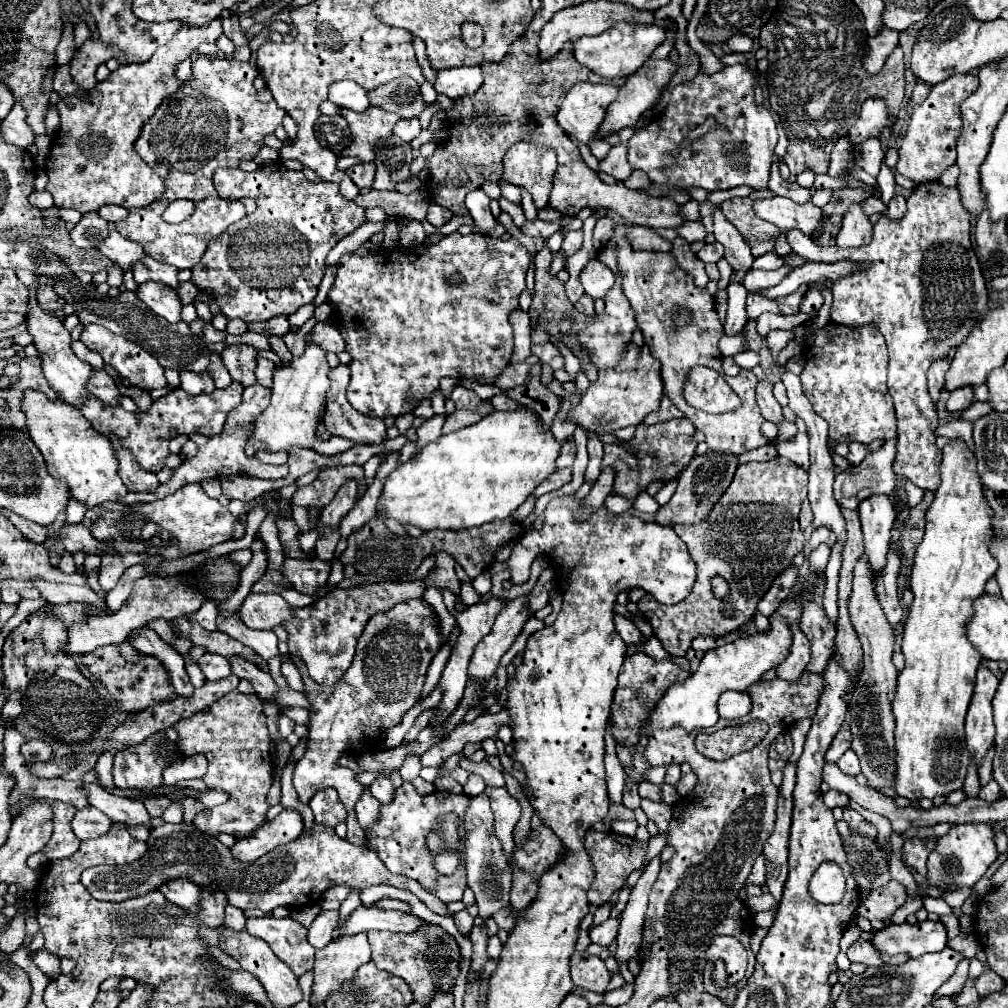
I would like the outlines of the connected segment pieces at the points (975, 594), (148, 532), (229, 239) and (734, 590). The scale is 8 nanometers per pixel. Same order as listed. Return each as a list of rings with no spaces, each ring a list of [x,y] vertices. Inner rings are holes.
[[[951,438],[943,448],[941,460],[941,486],[935,492],[935,500],[927,510],[927,528],[923,542],[917,546],[915,564],[911,570],[913,604],[909,618],[903,626],[903,656],[905,668],[897,678],[897,694],[893,700],[895,714],[895,780],[893,788],[899,796],[909,800],[921,800],[935,796],[947,796],[963,788],[963,780],[969,766],[969,754],[965,748],[957,748],[963,742],[963,722],[973,696],[975,672],[981,656],[965,638],[965,622],[973,614],[973,600],[985,594],[985,584],[997,572],[997,560],[991,556],[989,546],[993,540],[993,516],[985,494],[983,482],[977,474],[977,458],[973,450],[959,438]]]
[[[187,484],[179,492],[165,496],[149,504],[133,504],[123,512],[107,512],[103,518],[93,522],[91,534],[97,540],[115,540],[115,550],[121,554],[121,560],[115,556],[103,556],[99,584],[105,592],[117,586],[119,576],[133,564],[143,562],[147,556],[159,554],[165,560],[183,558],[189,554],[203,552],[219,542],[231,540],[237,518],[221,506],[215,498],[209,498],[199,484]]]
[[[279,162],[261,166],[255,172],[243,172],[239,168],[217,168],[213,182],[218,194],[227,200],[251,196],[257,200],[257,210],[235,222],[223,236],[211,240],[203,260],[191,268],[193,282],[207,292],[215,294],[215,302],[221,306],[227,318],[241,318],[245,322],[269,320],[275,316],[291,316],[303,304],[309,304],[317,296],[317,286],[325,274],[325,258],[329,250],[349,232],[367,222],[365,210],[353,200],[347,200],[339,192],[335,182],[311,182],[303,172],[289,170]]]
[[[775,458],[769,462],[747,462],[747,464],[739,464],[731,486],[715,504],[711,516],[703,524],[675,526],[675,532],[679,532],[679,538],[687,544],[689,554],[697,564],[697,582],[685,602],[667,606],[667,604],[659,604],[653,596],[643,596],[639,602],[639,610],[649,620],[655,636],[661,640],[663,648],[671,656],[677,656],[677,658],[685,656],[685,652],[691,648],[693,638],[697,636],[717,638],[749,622],[749,618],[755,614],[759,598],[763,598],[771,582],[785,568],[791,566],[793,556],[805,544],[805,534],[799,528],[799,508],[801,508],[803,498],[807,498],[807,472],[795,462],[787,458]],[[717,574],[723,574],[723,578],[731,586],[731,594],[723,600],[715,600],[709,588],[711,576],[717,576]]]

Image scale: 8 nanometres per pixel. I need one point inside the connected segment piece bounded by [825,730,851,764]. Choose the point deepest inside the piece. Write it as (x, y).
(841, 742)

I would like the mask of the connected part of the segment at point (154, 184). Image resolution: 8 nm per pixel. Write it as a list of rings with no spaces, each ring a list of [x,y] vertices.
[[[213,20],[201,28],[179,28],[163,48],[157,48],[151,60],[121,66],[111,72],[107,80],[97,82],[97,86],[89,90],[87,100],[75,96],[59,100],[61,134],[57,134],[49,152],[49,156],[59,158],[53,158],[51,162],[47,160],[47,192],[53,194],[55,206],[73,208],[85,214],[99,210],[105,204],[123,208],[147,206],[163,194],[163,178],[135,152],[133,144],[159,104],[183,88],[185,82],[175,76],[177,66],[189,58],[199,44],[217,42],[221,34],[221,20]]]

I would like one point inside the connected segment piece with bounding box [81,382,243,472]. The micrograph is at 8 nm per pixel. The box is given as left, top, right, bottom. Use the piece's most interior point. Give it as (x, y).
(146, 434)

